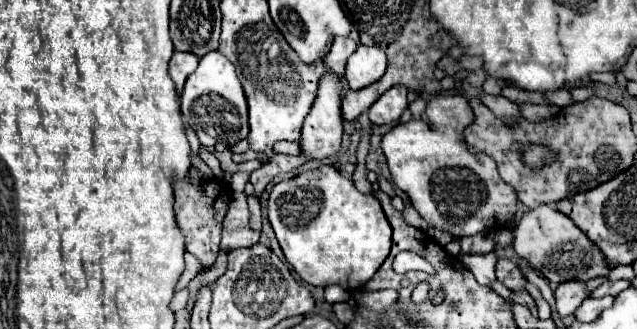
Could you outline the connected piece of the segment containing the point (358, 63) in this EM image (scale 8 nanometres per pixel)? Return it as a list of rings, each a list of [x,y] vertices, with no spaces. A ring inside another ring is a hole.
[[[358,46],[348,58],[346,80],[352,90],[378,82],[386,72],[386,54],[378,46]]]

